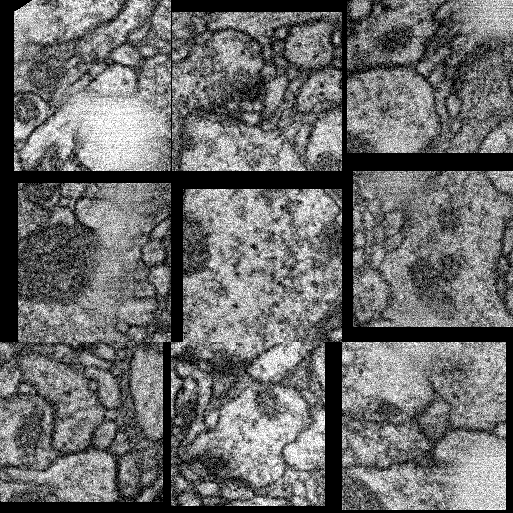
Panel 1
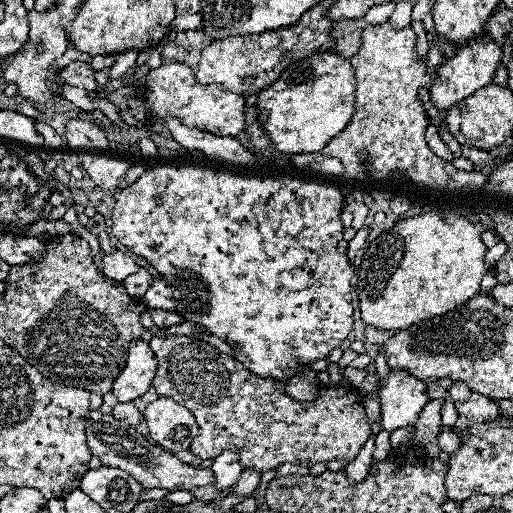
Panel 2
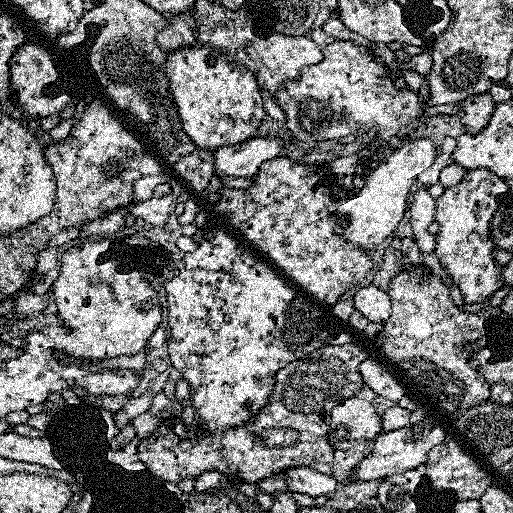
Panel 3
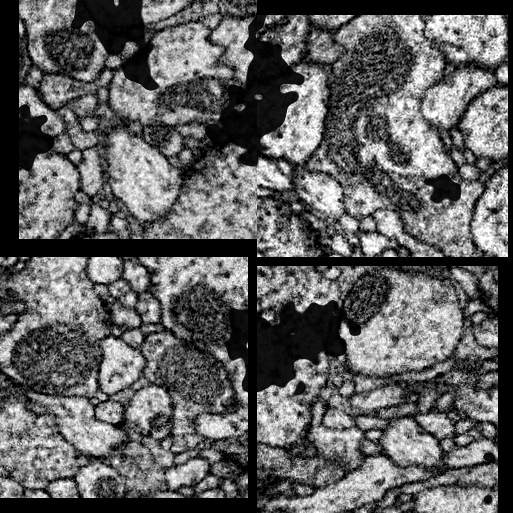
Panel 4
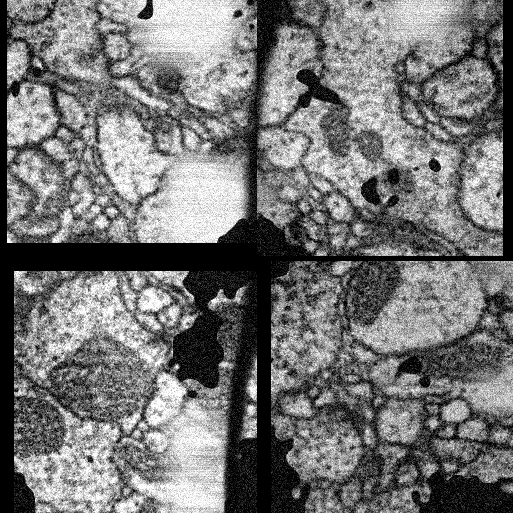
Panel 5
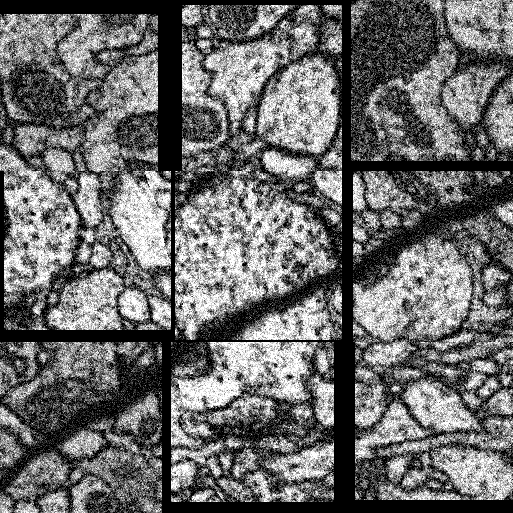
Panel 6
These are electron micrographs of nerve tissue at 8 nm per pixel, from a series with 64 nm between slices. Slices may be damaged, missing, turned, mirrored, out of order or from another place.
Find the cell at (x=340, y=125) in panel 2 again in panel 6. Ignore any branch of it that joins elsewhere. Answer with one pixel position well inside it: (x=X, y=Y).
(x=298, y=108)

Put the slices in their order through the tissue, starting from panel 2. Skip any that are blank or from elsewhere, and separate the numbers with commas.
2, 5, 1, 3, 4, 6

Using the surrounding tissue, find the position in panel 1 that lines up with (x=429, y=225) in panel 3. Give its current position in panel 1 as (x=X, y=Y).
(x=100, y=383)

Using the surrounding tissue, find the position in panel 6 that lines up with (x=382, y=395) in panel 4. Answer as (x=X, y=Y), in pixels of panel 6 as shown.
(x=398, y=345)

